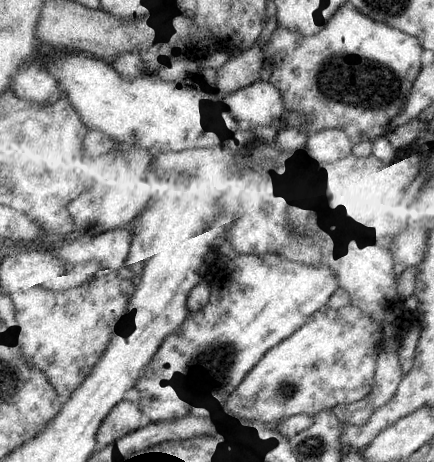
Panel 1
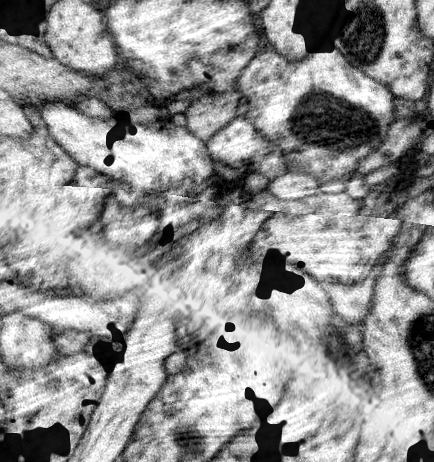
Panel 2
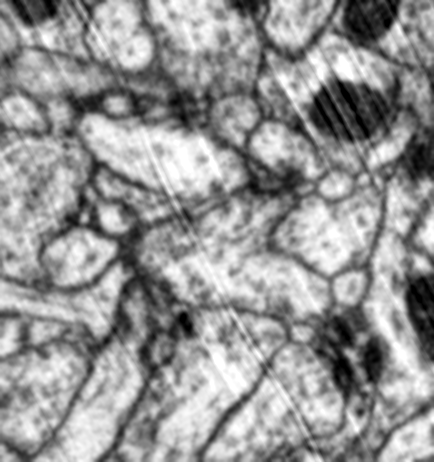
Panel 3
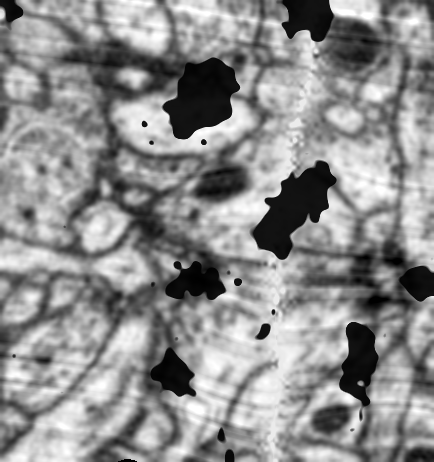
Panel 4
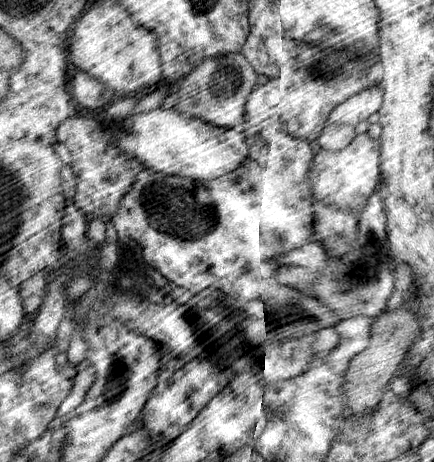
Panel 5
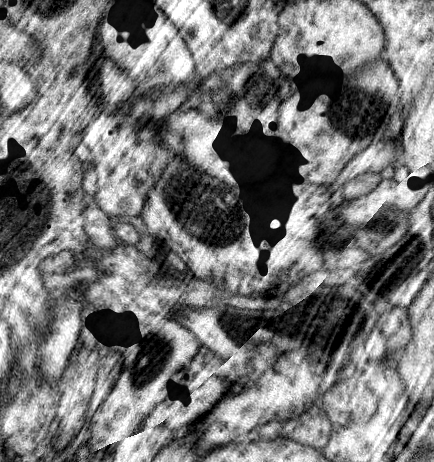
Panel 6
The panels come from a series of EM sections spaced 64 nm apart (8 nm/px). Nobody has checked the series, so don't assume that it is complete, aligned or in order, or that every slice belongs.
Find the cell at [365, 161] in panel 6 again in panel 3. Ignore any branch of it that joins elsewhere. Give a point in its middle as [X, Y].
[391, 149]

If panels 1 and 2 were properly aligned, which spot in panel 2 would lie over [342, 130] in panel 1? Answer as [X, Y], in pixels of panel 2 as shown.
[311, 171]

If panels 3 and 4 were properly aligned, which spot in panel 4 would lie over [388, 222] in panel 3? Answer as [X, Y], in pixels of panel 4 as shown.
[411, 160]

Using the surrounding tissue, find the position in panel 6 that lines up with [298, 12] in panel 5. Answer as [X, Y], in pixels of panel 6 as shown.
[324, 49]

